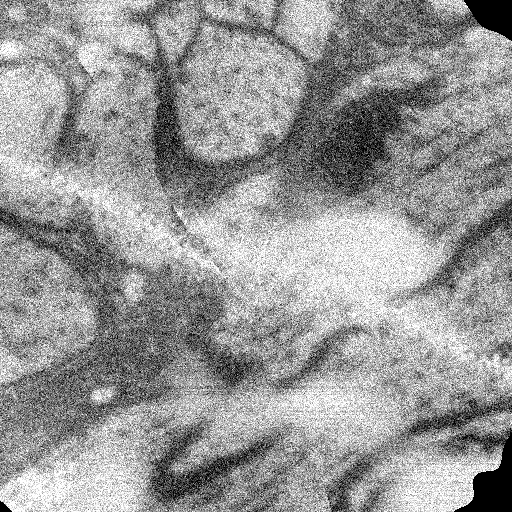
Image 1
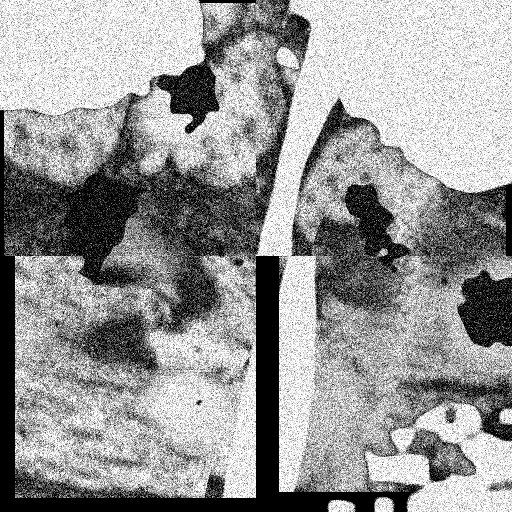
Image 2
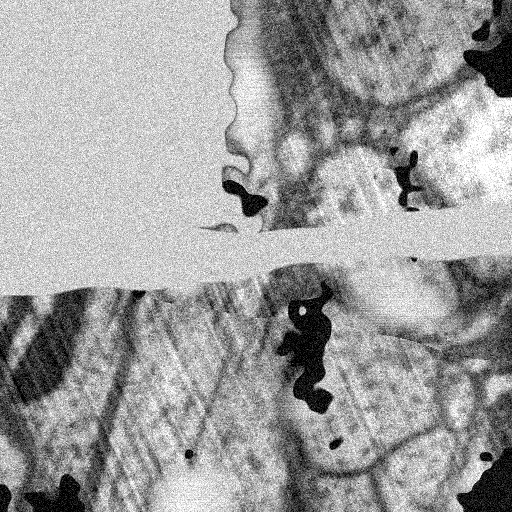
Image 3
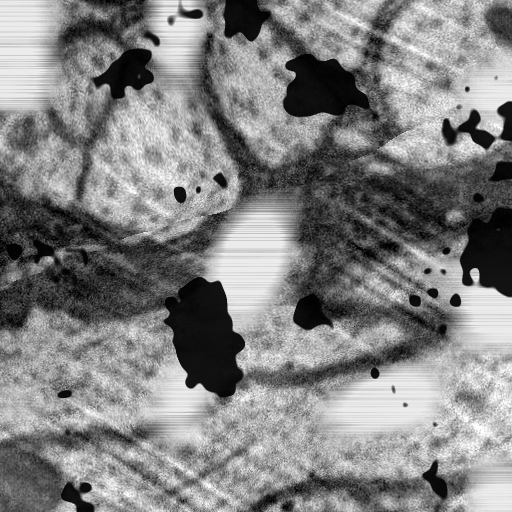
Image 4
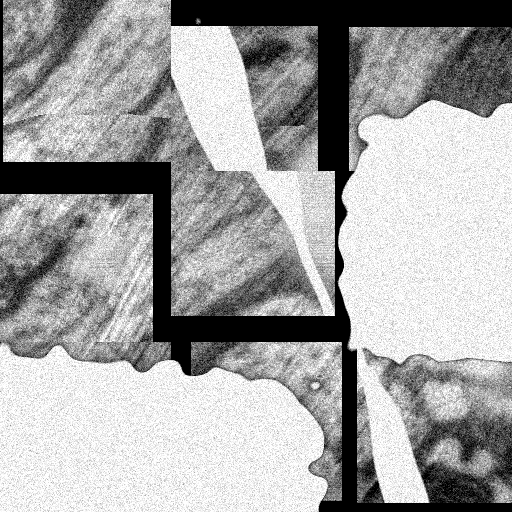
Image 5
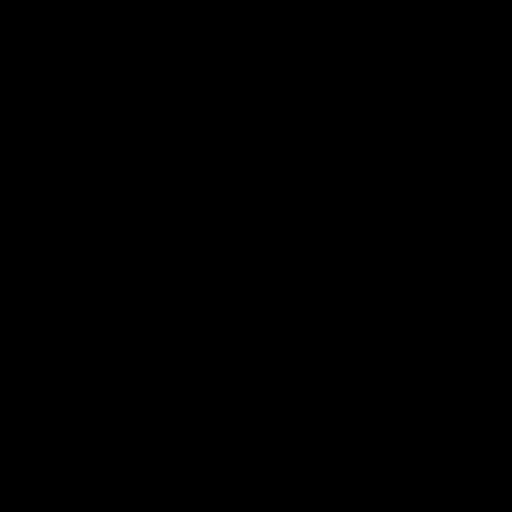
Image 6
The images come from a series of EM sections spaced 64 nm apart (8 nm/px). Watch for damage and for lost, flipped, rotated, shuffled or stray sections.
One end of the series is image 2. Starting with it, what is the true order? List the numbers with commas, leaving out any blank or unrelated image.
2, 4, 1, 5, 3

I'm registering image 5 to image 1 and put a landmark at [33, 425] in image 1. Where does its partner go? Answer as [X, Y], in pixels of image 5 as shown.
[474, 93]

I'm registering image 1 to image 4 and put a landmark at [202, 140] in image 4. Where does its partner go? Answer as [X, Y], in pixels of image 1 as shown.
[195, 91]

